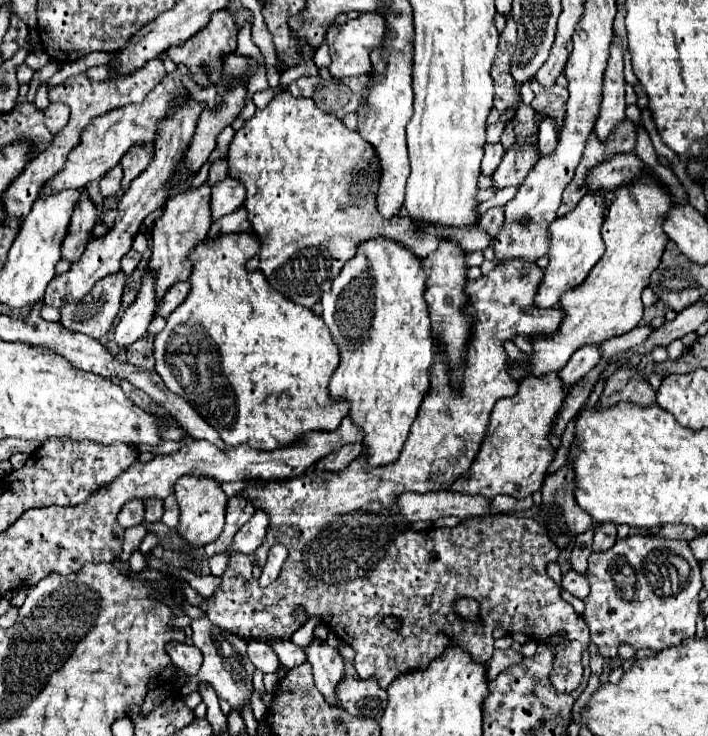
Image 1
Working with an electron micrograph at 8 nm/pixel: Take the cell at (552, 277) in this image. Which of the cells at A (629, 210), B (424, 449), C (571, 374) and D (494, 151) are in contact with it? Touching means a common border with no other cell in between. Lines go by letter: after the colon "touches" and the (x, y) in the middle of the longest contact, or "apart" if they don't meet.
A: touches (594, 264)
B: touches (535, 295)
C: apart
D: apart

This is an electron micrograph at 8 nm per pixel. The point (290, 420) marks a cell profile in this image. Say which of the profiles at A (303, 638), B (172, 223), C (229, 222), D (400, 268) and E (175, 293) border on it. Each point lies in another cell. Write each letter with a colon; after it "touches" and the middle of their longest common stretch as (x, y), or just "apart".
A: apart
B: touches (192, 269)
C: touches (228, 233)
D: touches (336, 368)
E: touches (183, 301)

